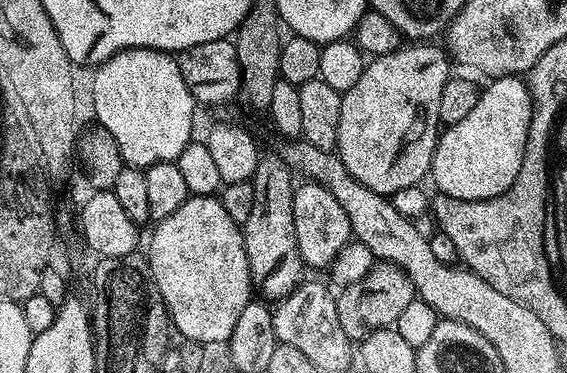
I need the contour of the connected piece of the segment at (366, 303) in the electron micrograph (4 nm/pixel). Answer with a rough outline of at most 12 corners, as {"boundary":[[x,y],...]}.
{"boundary":[[376,261],[336,295],[349,339],[395,325],[416,289]]}

